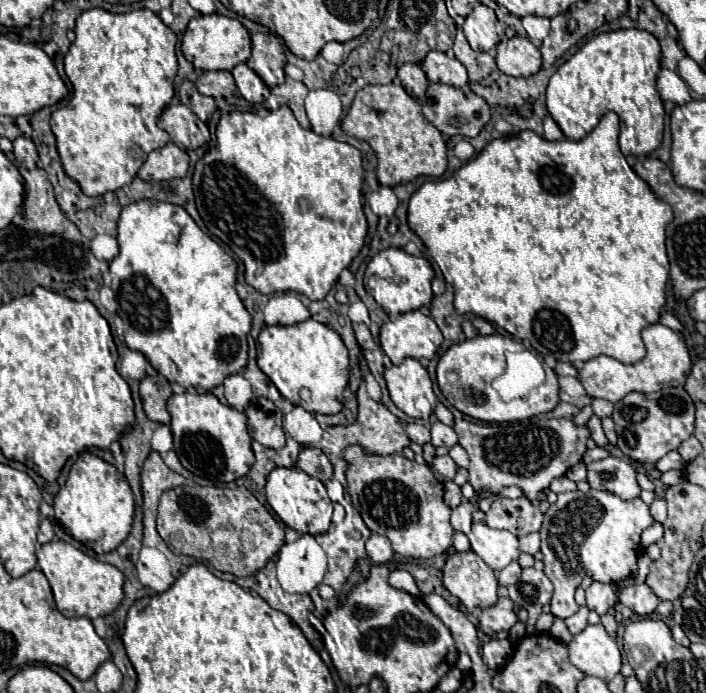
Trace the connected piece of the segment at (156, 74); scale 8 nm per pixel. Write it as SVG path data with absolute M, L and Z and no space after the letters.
M100 7L84 11L76 19L74 31L76 39L64 57L64 69L74 85L74 95L66 107L52 113L52 131L56 135L64 171L80 183L84 193L98 197L128 185L148 153L170 141L168 133L164 133L156 121L174 95L174 77L178 71L176 33L150 9L110 13Z

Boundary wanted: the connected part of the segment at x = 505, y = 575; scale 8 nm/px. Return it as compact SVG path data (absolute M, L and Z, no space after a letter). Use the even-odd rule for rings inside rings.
M512 561L510 565L506 565L506 567L500 571L498 581L500 581L502 585L512 585L512 583L516 583L516 581L520 579L520 573L522 573L522 567L518 565L518 561Z

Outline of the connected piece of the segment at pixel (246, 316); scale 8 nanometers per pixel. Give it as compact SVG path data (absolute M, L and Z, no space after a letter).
M156 199L126 205L118 219L116 239L120 253L110 261L110 275L112 291L118 297L116 313L126 325L124 341L128 349L140 351L160 375L186 389L204 387L212 391L228 375L240 373L246 367L246 335L252 315L234 289L238 263L194 223L184 207Z

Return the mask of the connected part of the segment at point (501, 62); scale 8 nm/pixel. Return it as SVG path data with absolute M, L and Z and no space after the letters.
M512 37L498 45L496 55L498 69L512 77L530 77L540 71L542 55L536 45L532 45L526 37Z

